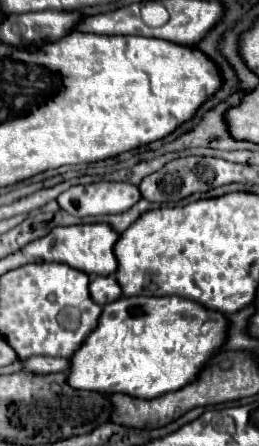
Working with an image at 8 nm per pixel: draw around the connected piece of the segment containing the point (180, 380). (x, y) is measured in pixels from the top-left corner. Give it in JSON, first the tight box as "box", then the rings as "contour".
{"box":[68,296,230,398],"contour":[[[130,296],[104,306],[98,328],[72,356],[68,382],[76,390],[124,392],[154,398],[194,382],[202,366],[224,346],[230,320],[188,298]]]}

